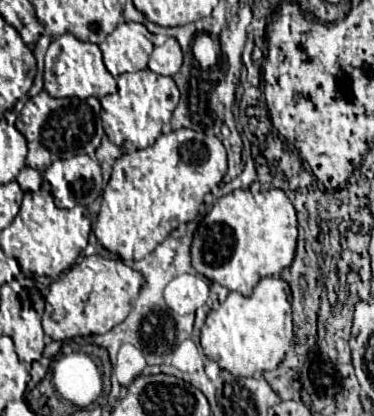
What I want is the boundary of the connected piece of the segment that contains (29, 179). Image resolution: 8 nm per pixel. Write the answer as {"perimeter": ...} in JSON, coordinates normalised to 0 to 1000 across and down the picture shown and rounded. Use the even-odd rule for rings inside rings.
{"perimeter":[[[61,401],[45,425],[45,440],[61,459],[104,459],[115,440],[115,421],[99,406],[83,406],[83,401]]]}

